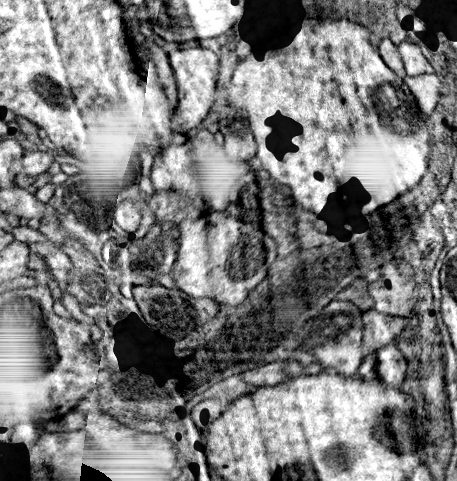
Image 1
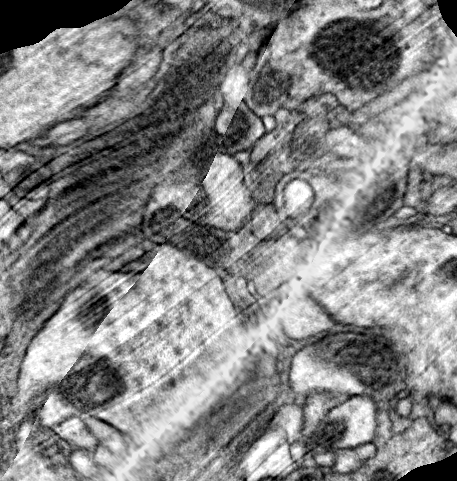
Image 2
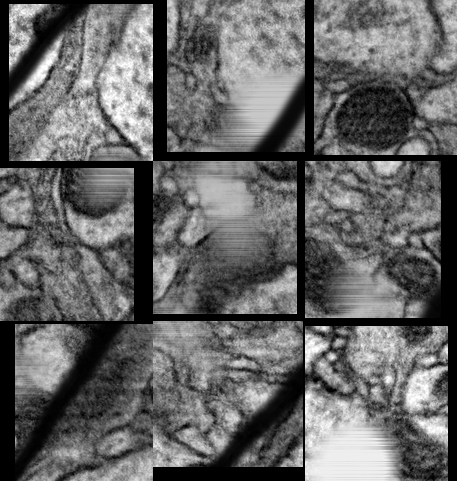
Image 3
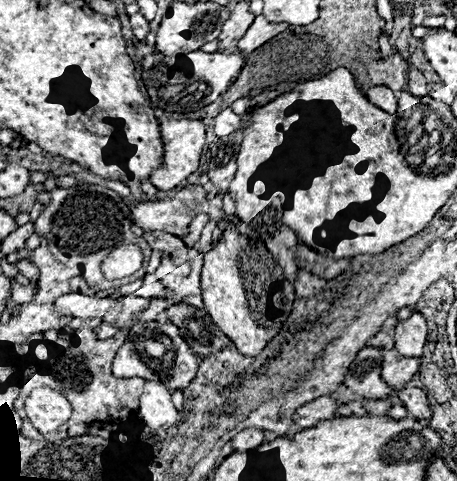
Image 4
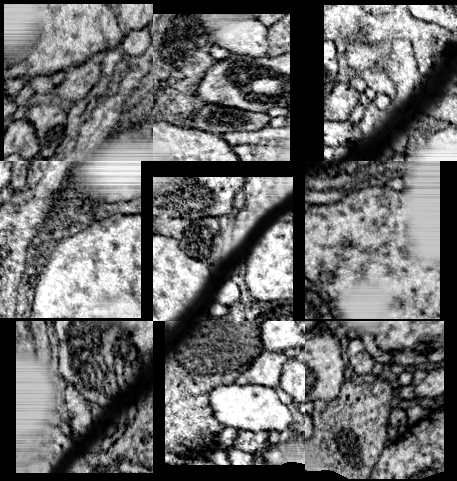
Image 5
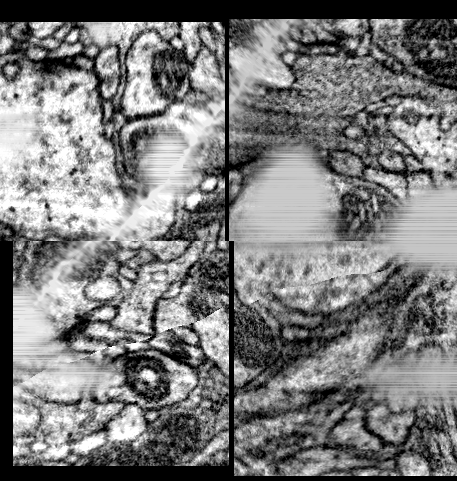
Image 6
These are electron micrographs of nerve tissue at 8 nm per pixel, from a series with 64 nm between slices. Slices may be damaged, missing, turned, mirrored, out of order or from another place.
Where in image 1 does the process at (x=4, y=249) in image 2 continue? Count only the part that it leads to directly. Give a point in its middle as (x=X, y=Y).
(x=396, y=293)

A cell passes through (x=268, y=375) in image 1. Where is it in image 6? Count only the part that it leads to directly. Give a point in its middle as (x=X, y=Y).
(x=315, y=462)

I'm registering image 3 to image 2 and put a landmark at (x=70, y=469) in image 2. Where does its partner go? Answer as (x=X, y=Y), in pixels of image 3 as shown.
(x=244, y=409)

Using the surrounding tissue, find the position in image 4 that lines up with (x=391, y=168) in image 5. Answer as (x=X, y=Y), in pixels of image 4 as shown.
(x=33, y=162)

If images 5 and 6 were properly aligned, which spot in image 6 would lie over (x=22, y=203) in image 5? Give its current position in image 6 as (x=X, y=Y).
(x=389, y=349)

